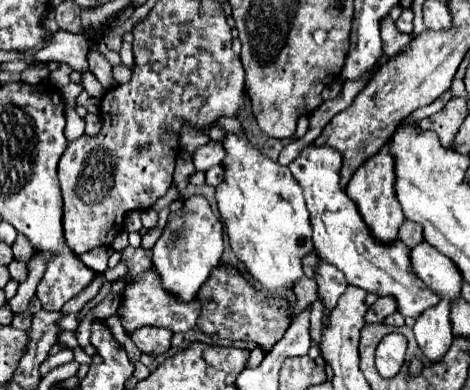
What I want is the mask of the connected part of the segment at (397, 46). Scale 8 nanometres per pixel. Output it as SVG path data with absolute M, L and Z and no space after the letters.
M386 18L386 20L382 22L382 42L384 42L384 52L386 52L390 58L394 58L396 54L400 54L400 52L404 52L404 50L408 48L408 44L412 42L412 36L400 32L400 30L394 26L392 18Z

